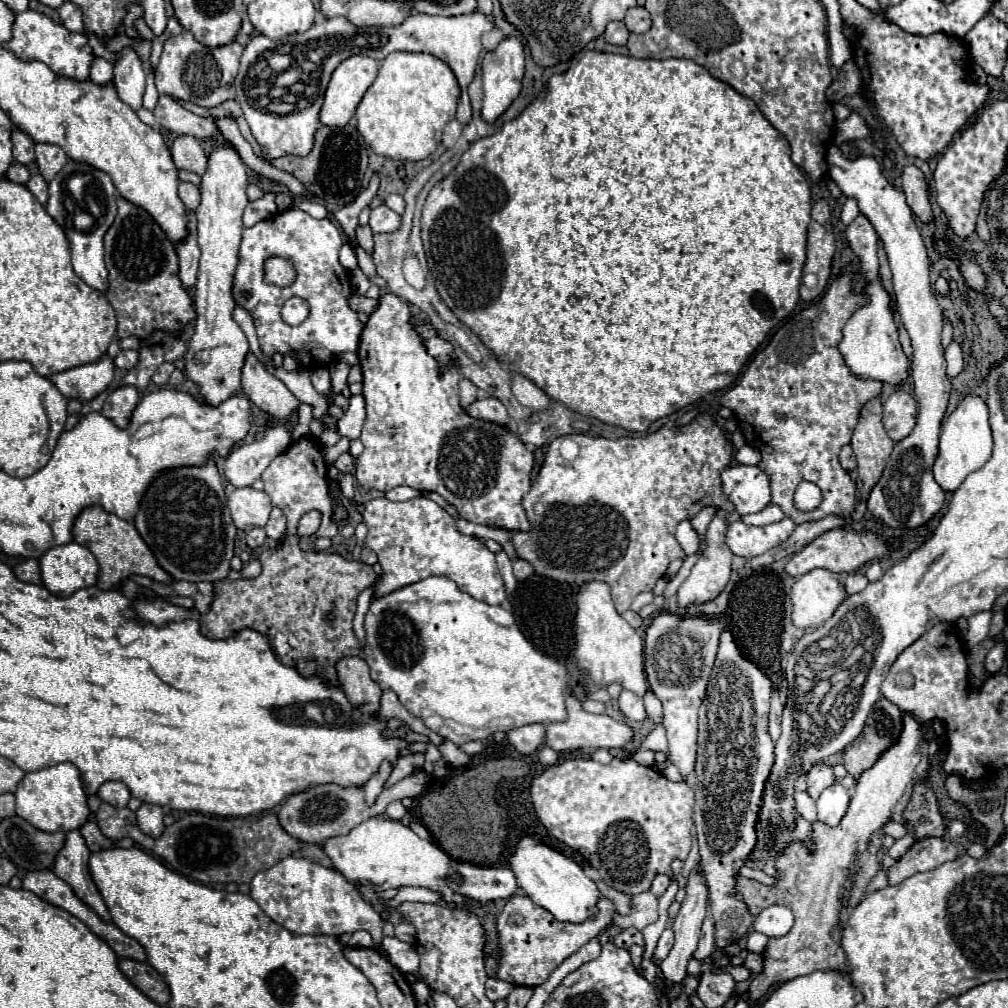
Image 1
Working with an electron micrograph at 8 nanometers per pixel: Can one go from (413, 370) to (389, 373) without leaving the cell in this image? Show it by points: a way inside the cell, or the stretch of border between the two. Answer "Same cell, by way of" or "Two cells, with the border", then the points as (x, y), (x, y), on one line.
Same cell, by way of (401, 376)

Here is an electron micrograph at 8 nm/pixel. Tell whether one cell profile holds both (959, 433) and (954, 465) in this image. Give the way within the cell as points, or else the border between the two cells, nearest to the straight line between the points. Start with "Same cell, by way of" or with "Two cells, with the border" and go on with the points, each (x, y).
Same cell, by way of (954, 448)

